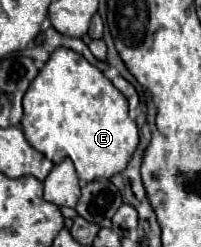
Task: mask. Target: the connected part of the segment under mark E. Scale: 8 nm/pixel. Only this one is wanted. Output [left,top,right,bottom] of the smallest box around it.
[23,47,139,181]

